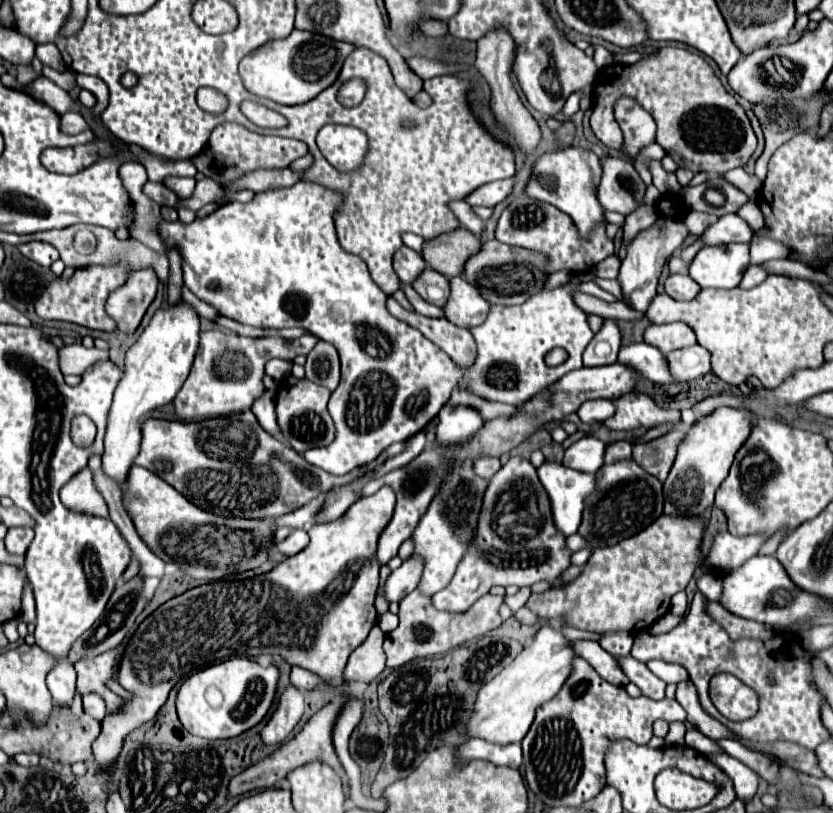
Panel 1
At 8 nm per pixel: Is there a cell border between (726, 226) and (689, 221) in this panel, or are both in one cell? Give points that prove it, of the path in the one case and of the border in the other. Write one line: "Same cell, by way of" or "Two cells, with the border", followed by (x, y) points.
Two cells, with the border (701, 239), (701, 237), (704, 235), (704, 232), (706, 232), (706, 230), (712, 224), (715, 224), (718, 221), (719, 217)

